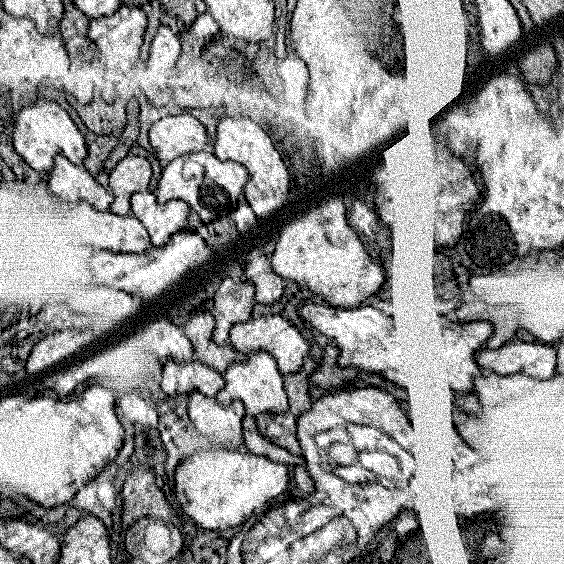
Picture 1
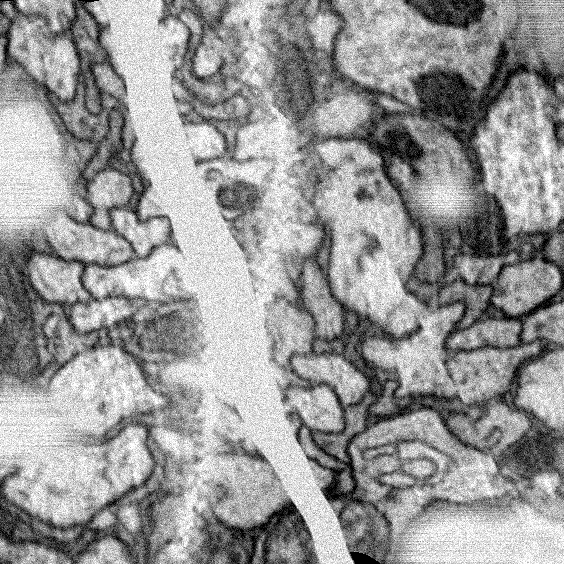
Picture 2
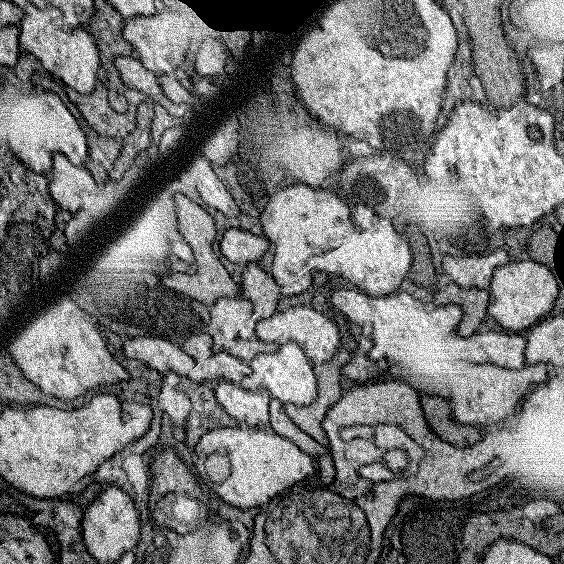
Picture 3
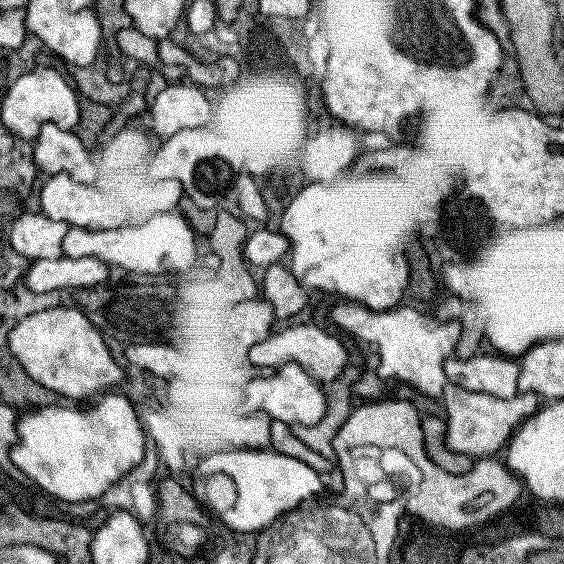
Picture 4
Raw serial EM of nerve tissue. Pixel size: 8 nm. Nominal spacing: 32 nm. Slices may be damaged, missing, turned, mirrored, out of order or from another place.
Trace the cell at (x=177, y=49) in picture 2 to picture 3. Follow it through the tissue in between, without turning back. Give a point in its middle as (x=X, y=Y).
(x=159, y=42)

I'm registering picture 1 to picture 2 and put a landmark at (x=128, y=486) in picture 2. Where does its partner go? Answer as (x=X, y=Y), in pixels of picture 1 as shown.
(x=104, y=458)

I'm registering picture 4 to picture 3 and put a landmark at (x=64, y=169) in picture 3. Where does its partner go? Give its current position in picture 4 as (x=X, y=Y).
(x=51, y=136)

